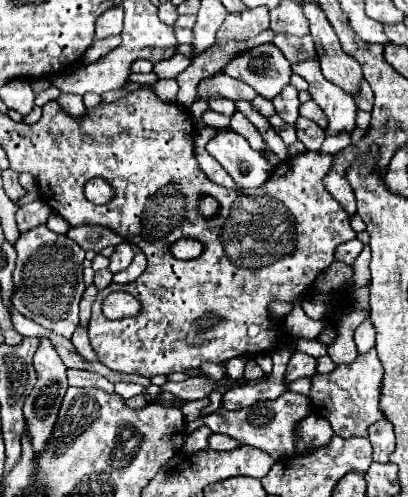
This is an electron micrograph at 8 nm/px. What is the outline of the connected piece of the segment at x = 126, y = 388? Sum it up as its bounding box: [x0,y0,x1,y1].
[114,384,144,400]

